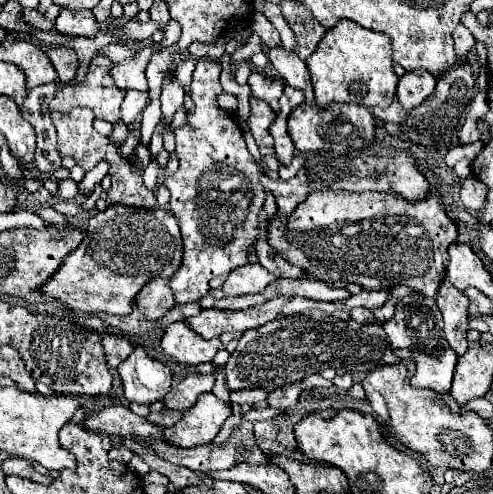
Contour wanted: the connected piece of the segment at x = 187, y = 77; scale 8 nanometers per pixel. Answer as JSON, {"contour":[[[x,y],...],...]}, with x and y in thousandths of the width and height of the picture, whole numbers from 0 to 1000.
{"contour":[[[375,119],[375,123],[367,123],[367,128],[359,132],[359,140],[355,140],[355,156],[359,156],[363,168],[371,172],[375,188],[379,188],[379,180],[383,180],[383,172],[387,172],[387,152],[391,152],[391,140],[396,140],[391,132],[396,132],[391,119]]]}

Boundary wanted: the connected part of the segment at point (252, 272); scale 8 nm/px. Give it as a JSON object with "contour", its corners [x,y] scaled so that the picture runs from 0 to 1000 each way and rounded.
{"contour":[[[525,532],[517,536],[493,536],[465,553],[460,569],[452,573],[452,589],[460,601],[485,601],[485,597],[513,597],[533,589],[546,573],[554,573],[562,561],[546,553]]]}

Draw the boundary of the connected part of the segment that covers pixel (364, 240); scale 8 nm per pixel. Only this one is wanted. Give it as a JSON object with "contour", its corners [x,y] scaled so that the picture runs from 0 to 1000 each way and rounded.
{"contour":[[[635,387],[586,439],[578,451],[570,451],[566,435],[558,435],[554,443],[546,443],[542,451],[542,492],[578,524],[586,528],[590,536],[602,536],[611,540],[615,549],[631,553],[635,561],[651,565],[651,569],[663,569],[663,573],[675,573],[675,569],[704,569],[704,573],[724,573],[732,577],[736,585],[748,585],[748,589],[769,589],[769,585],[781,585],[781,581],[809,581],[809,577],[822,577],[822,581],[834,581],[838,589],[846,593],[858,593],[862,601],[882,601],[886,597],[886,585],[890,585],[890,573],[903,557],[903,532],[907,532],[907,500],[915,492],[927,488],[927,460],[923,451],[907,439],[899,415],[895,415],[895,399],[874,391],[866,403],[850,407],[850,411],[830,411],[822,407],[817,399],[809,395],[797,395],[797,391],[765,391],[765,387],[740,387],[740,391],[704,391],[704,387]]]}

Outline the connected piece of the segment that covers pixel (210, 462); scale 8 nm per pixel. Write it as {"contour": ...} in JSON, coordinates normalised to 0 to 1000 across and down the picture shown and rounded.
{"contour":[[[489,848],[489,856],[473,868],[469,885],[448,905],[440,905],[436,897],[420,897],[420,901],[400,901],[400,905],[387,905],[387,909],[363,909],[363,905],[343,901],[335,893],[310,893],[306,913],[318,917],[327,929],[339,929],[355,941],[371,941],[379,949],[412,953],[412,957],[440,953],[440,949],[469,949],[481,937],[501,937],[501,941],[542,941],[542,937],[550,937],[550,929],[521,905],[521,893],[513,885],[513,856],[497,852],[497,848]]]}

